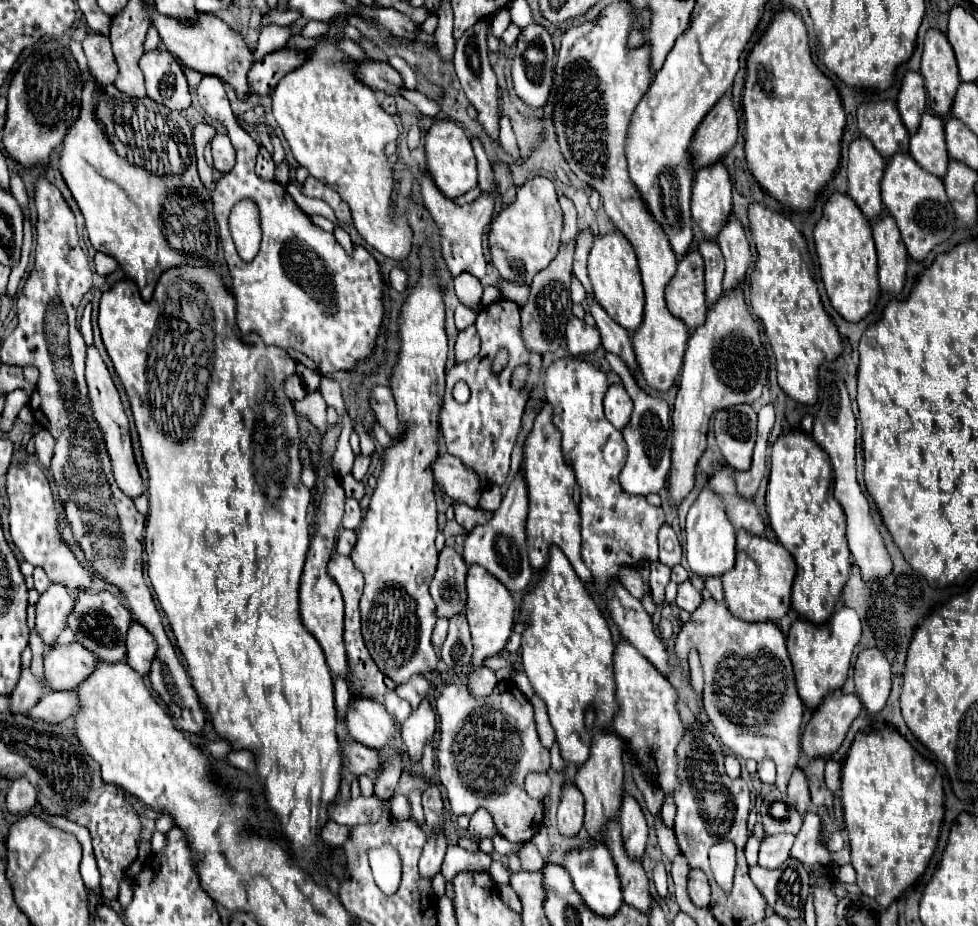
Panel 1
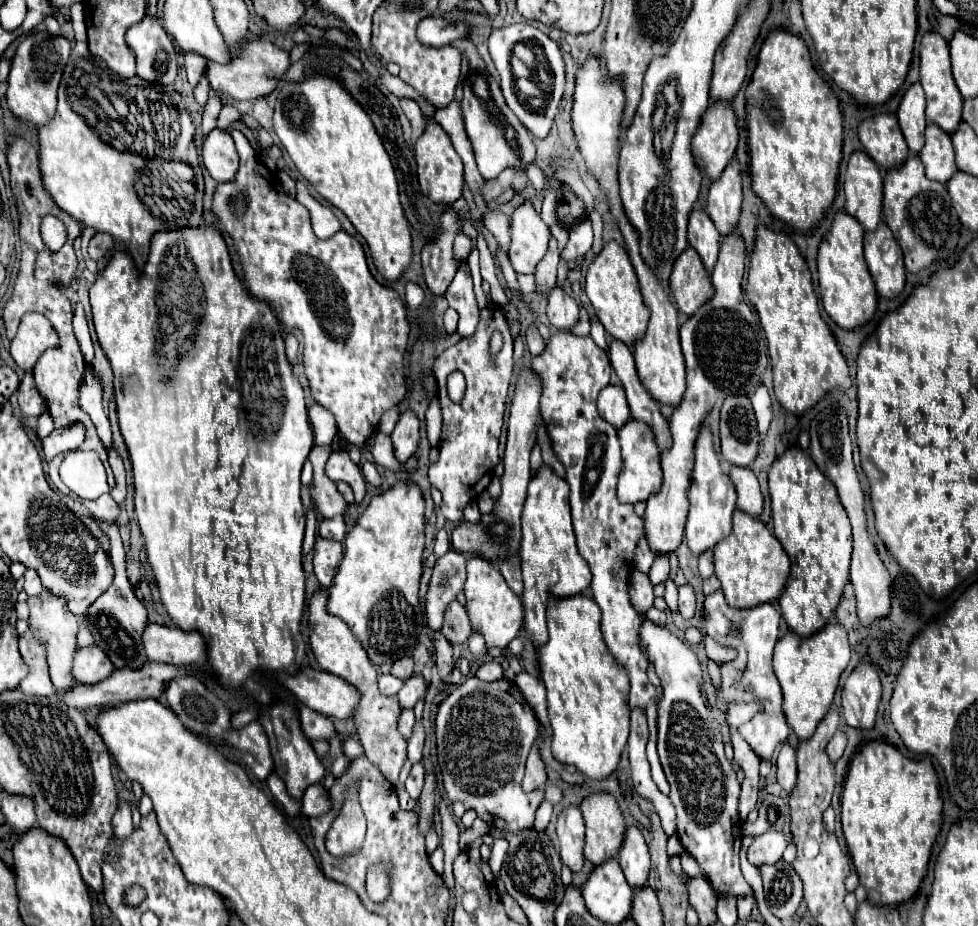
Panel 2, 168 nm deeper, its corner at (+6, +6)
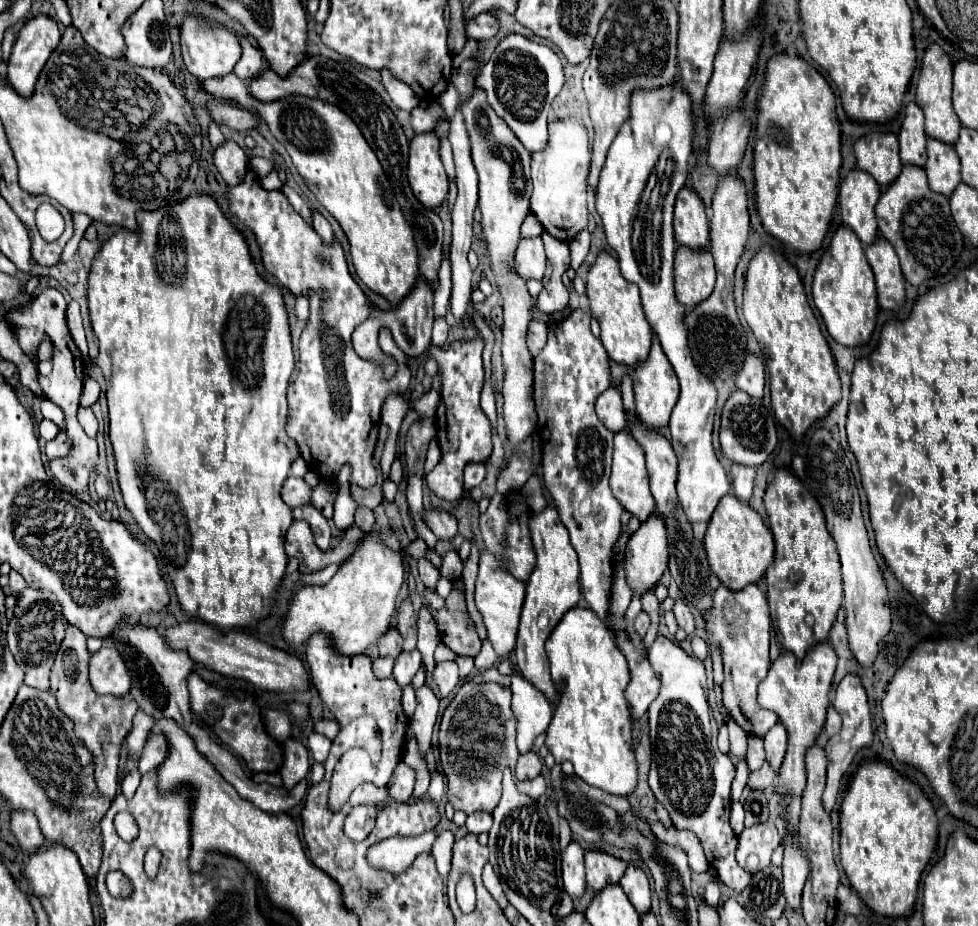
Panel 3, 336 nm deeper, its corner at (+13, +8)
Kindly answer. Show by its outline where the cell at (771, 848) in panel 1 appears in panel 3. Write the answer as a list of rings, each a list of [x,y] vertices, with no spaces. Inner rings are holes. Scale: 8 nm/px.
[[[763,822],[751,828],[745,828],[739,834],[737,862],[749,874],[757,874],[771,864],[771,854],[779,846],[781,836],[773,822]]]

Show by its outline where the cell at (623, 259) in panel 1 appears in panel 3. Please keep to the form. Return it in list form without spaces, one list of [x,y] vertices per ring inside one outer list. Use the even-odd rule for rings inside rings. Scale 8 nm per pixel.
[[[605,250],[599,252],[595,264],[591,266],[591,270],[587,274],[585,294],[589,298],[591,314],[593,314],[593,318],[597,318],[597,322],[601,326],[601,342],[603,342],[609,358],[613,358],[615,362],[627,364],[627,366],[633,366],[639,360],[645,360],[645,356],[649,354],[649,348],[651,348],[651,328],[649,328],[649,322],[645,320],[645,312],[641,308],[639,288],[637,288],[637,284],[627,282],[621,276],[615,256],[611,256]]]

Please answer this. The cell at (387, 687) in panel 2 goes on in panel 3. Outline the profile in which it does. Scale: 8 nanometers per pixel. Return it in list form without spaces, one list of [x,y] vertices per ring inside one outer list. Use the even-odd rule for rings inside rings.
[[[385,656],[385,658],[377,658],[377,660],[373,660],[373,674],[377,676],[377,678],[387,678],[387,676],[391,676],[393,674],[393,660],[389,660],[389,656]]]

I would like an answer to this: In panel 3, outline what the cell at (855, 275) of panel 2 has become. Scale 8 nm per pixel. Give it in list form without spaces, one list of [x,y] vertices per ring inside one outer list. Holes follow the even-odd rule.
[[[847,226],[837,228],[827,254],[817,264],[817,270],[813,274],[813,302],[821,312],[823,322],[835,342],[843,346],[869,342],[877,316],[875,280],[869,262],[865,260],[861,240]]]

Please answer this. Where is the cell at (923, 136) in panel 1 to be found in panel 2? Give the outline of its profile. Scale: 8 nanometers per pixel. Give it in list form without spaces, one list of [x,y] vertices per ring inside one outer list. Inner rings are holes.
[[[928,124],[926,128],[926,144],[920,152],[920,160],[926,168],[926,176],[934,182],[946,184],[952,178],[952,174],[958,172],[950,134],[946,134],[934,124]]]

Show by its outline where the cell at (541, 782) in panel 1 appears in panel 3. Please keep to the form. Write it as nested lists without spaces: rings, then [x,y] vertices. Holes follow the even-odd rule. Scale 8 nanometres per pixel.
[[[529,750],[529,752],[525,752],[525,754],[519,756],[517,768],[515,768],[515,778],[519,782],[529,780],[529,778],[537,778],[541,774],[541,768],[543,768],[543,764],[541,764],[539,756],[533,750]]]

